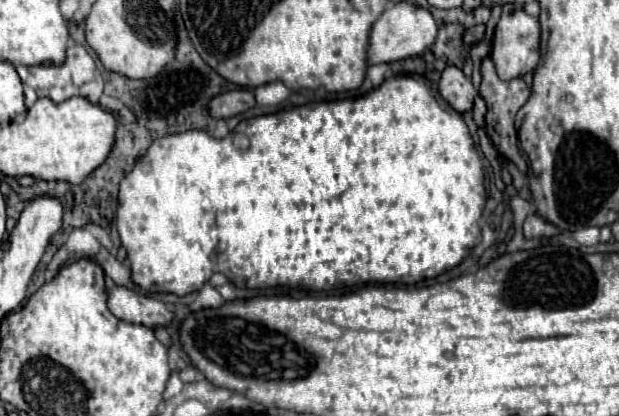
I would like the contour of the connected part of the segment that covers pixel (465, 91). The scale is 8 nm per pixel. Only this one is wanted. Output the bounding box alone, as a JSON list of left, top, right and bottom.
[439,67,479,113]

